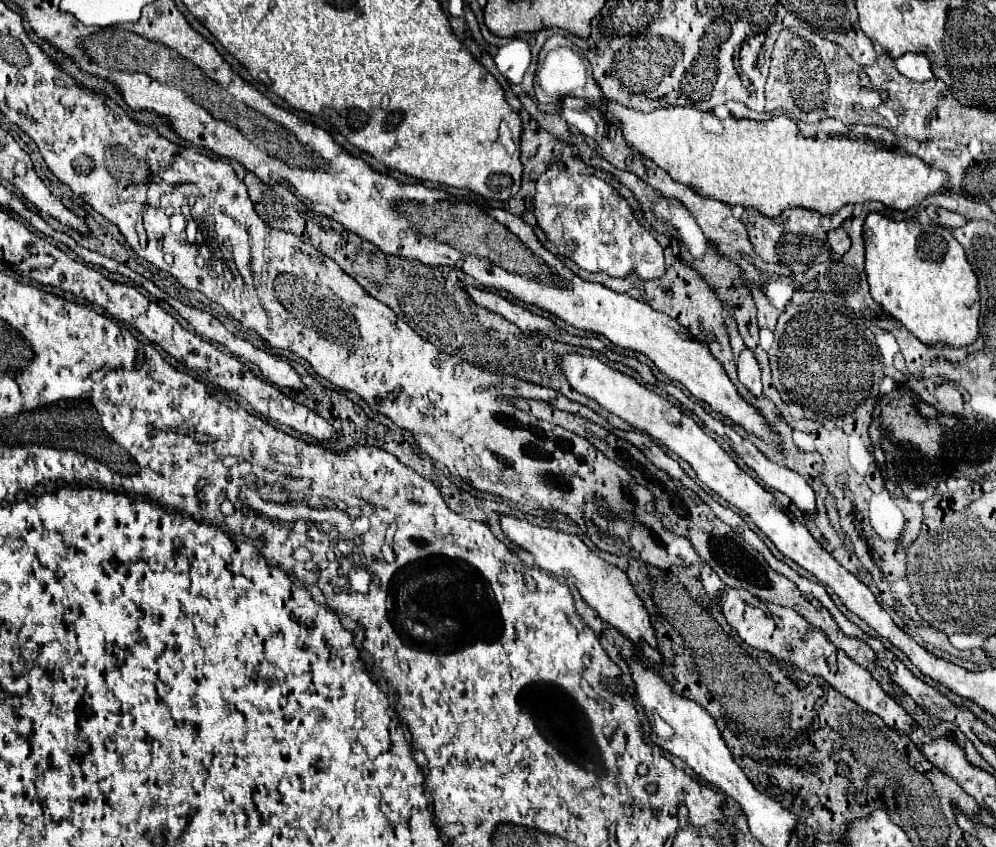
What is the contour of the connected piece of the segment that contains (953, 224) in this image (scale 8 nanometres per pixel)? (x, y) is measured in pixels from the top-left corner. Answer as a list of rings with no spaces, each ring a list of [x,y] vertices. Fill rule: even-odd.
[[[937,209],[937,223],[943,227],[949,227],[949,229],[957,229],[957,227],[963,227],[967,223],[967,219],[959,213],[953,213],[947,209]]]

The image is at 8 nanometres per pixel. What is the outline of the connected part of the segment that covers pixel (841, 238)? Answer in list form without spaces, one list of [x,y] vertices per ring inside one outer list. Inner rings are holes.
[[[837,227],[837,229],[829,231],[827,241],[829,241],[829,245],[831,245],[833,253],[837,253],[837,255],[847,253],[847,251],[849,251],[849,247],[851,247],[851,237],[849,237],[849,233],[847,233],[843,227]]]

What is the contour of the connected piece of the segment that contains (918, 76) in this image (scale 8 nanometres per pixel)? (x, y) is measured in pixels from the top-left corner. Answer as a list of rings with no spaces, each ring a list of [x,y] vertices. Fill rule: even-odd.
[[[905,53],[895,59],[895,67],[911,81],[931,81],[935,75],[931,71],[931,63],[925,61],[921,53]]]

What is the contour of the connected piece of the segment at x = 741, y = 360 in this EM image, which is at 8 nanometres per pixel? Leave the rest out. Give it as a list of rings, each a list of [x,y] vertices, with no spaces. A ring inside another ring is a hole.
[[[743,349],[737,357],[737,369],[741,383],[755,395],[761,397],[761,367],[753,357],[751,349]]]

